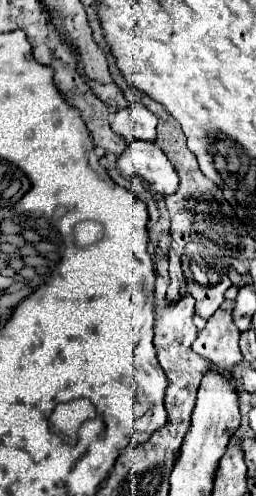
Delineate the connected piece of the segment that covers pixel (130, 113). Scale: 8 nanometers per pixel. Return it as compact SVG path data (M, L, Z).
M133 103L125 109L119 109L111 117L111 129L127 141L155 141L157 137L157 117L143 105Z

